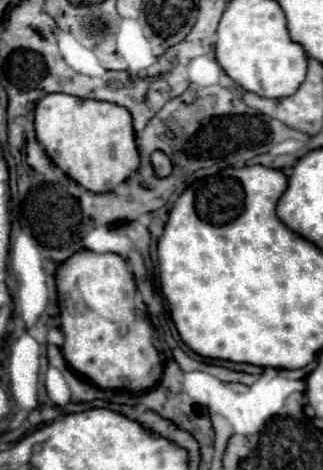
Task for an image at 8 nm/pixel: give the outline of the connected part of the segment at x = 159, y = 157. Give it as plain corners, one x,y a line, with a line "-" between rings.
155,151
155,153
151,155
151,163
153,163
153,167
155,167
157,177
167,177
167,175
171,175
173,165
171,165
171,159
169,159
163,151

